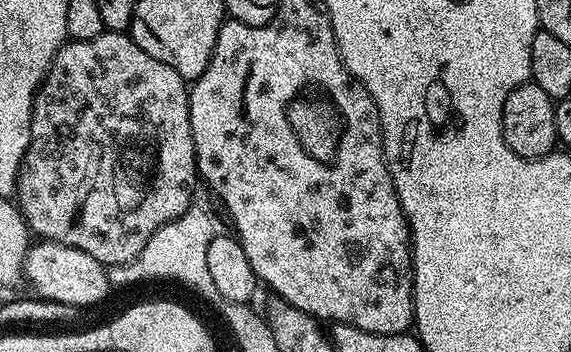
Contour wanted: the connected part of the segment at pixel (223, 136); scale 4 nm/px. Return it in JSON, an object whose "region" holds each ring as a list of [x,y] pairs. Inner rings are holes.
{"region":[[[229,19],[220,28],[219,38],[216,40],[216,51],[212,54],[212,60],[208,63],[208,69],[191,85],[188,93],[188,113],[192,123],[192,141],[196,143],[196,155],[211,164],[210,176],[220,180],[220,190],[230,208],[235,222],[242,232],[238,239],[246,250],[246,258],[250,258],[252,268],[261,281],[272,280],[284,293],[289,301],[311,315],[321,318],[323,321],[341,320],[344,324],[353,324],[356,328],[362,328],[366,334],[378,336],[394,336],[409,331],[412,324],[412,304],[414,305],[414,259],[412,255],[412,233],[410,220],[405,215],[404,205],[401,203],[398,184],[392,181],[392,172],[384,161],[384,136],[380,133],[380,112],[376,107],[377,101],[360,100],[360,92],[354,92],[354,88],[344,82],[344,76],[336,76],[336,59],[340,51],[336,42],[328,42],[326,36],[304,36],[304,42],[292,46],[286,44],[276,52],[274,48],[262,46],[262,36],[248,36],[248,24],[240,24],[234,19]],[[280,76],[288,76],[288,82],[292,82],[297,90],[286,88],[286,84],[280,84]],[[307,84],[322,84],[332,90],[331,97],[337,102],[345,122],[340,123],[334,129],[334,154],[330,158],[314,158],[306,152],[298,142],[294,130],[288,121],[288,106],[308,88]]]}

